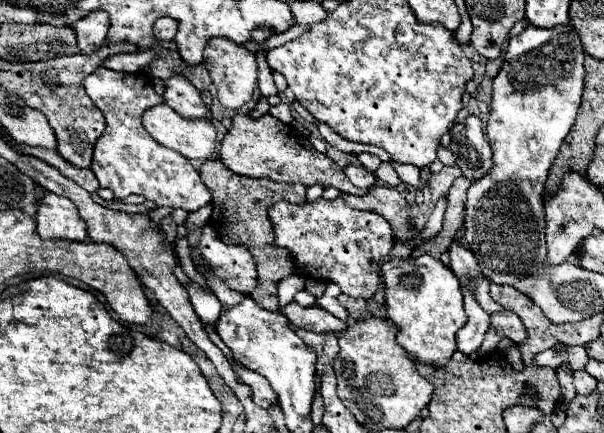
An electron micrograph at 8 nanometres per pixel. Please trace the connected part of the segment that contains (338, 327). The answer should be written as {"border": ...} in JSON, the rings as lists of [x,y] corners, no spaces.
{"border":[[[290,302],[282,308],[282,314],[292,322],[296,328],[312,330],[312,332],[342,332],[346,330],[346,322],[334,318],[330,312],[326,312],[320,306],[302,308],[296,302]]]}

